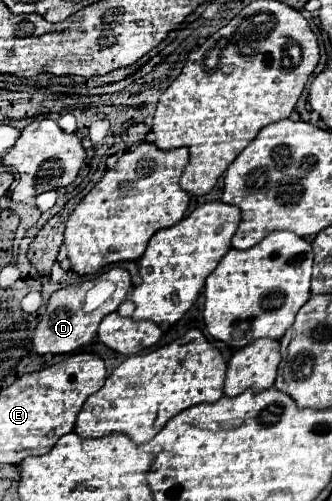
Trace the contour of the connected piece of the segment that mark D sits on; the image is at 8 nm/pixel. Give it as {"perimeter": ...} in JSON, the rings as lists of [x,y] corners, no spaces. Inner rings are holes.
{"perimeter":[[[113,267],[111,271],[107,271],[105,275],[101,275],[101,279],[109,279],[117,285],[115,293],[111,299],[107,299],[99,309],[95,309],[93,313],[83,313],[83,301],[85,301],[85,293],[91,289],[93,281],[83,281],[79,285],[69,285],[69,287],[63,287],[59,291],[55,291],[49,299],[49,305],[45,309],[45,315],[41,317],[39,325],[35,327],[35,337],[33,337],[33,347],[39,355],[45,355],[45,353],[53,353],[53,355],[67,355],[67,353],[73,353],[75,349],[91,343],[97,335],[97,327],[101,323],[101,319],[107,315],[107,313],[113,313],[117,311],[117,307],[127,299],[127,295],[131,293],[133,285],[131,285],[131,277],[125,269],[121,267]]]}

